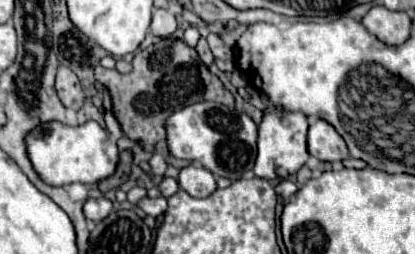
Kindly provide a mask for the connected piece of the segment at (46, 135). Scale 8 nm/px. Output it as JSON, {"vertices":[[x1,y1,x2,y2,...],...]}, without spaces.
{"vertices":[[56,120,44,122,34,130,30,130,24,136,24,142,26,142,26,152,32,162,32,168,36,170,40,180,50,186,66,186,72,182,96,184,98,180,108,178,118,164,116,142,94,120,88,120,86,124,76,128]]}

